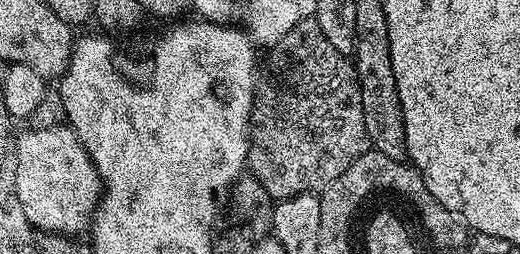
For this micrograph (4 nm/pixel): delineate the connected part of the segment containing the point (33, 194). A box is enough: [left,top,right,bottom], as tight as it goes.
[16,126,102,238]

